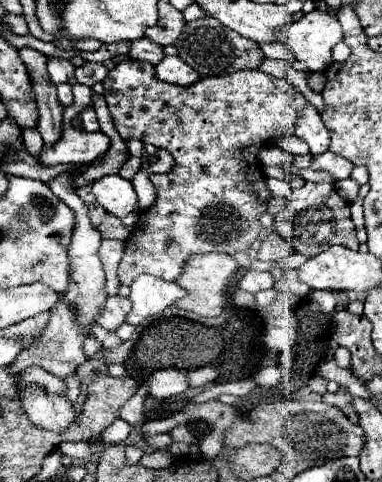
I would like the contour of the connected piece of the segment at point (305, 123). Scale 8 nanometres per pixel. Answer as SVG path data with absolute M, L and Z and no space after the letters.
M307 105L303 109L303 115L297 123L297 133L295 135L311 147L311 155L321 155L321 153L329 151L331 131L323 125L321 115L311 105Z

